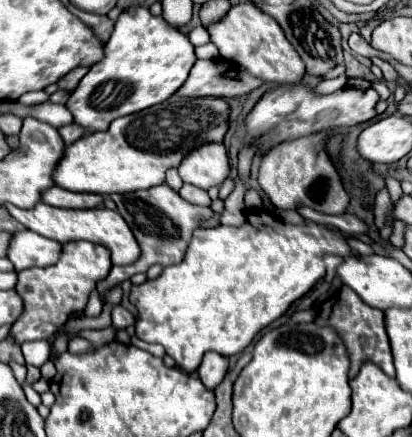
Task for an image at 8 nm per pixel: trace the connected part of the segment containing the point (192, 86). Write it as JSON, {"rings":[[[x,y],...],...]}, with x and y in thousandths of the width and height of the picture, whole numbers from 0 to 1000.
{"rings":[[[478,137],[454,188],[434,201],[434,220],[541,220],[541,224],[566,224],[585,215],[604,215],[638,197],[633,183],[624,188],[570,188],[561,178],[566,146],[551,137]]]}

